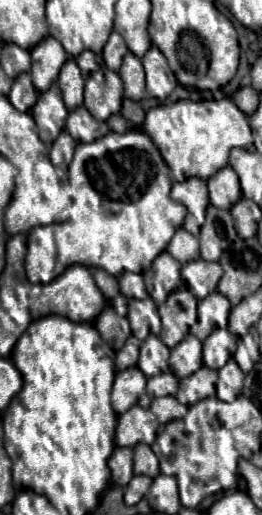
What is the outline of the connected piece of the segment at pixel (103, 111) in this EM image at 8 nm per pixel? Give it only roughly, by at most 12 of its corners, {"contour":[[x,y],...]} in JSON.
{"contour":[[104,68],[85,82],[84,106],[96,120],[120,112],[122,80]]}

